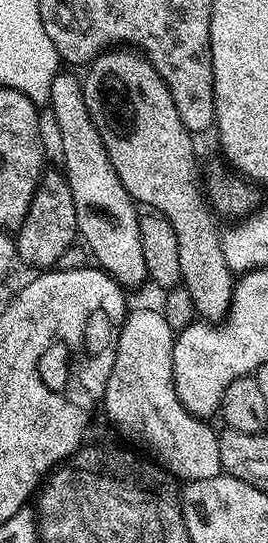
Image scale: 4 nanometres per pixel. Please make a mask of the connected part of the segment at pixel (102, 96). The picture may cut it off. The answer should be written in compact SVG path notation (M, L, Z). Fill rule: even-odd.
M130 47L107 49L89 62L86 71L82 77L84 103L88 107L96 131L100 131L100 139L104 143L104 151L108 151L108 159L112 159L112 167L120 183L124 183L124 191L128 191L128 195L134 198L139 206L161 213L168 219L168 223L172 223L180 254L181 288L186 289L188 295L192 295L195 314L201 320L207 323L221 321L230 309L236 277L225 262L224 251L221 250L220 226L214 222L215 214L204 196L203 182L202 185L198 182L198 157L194 154L195 138L186 130L184 123L180 123L176 103L172 103L172 95L164 79L160 79L156 67L152 67L147 57Z

